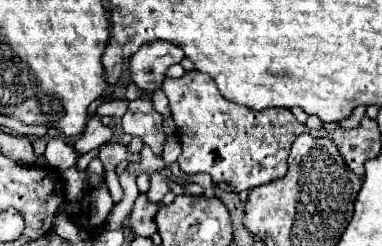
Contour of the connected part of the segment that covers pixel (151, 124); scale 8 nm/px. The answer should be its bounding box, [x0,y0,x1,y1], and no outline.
[122,96,166,156]

